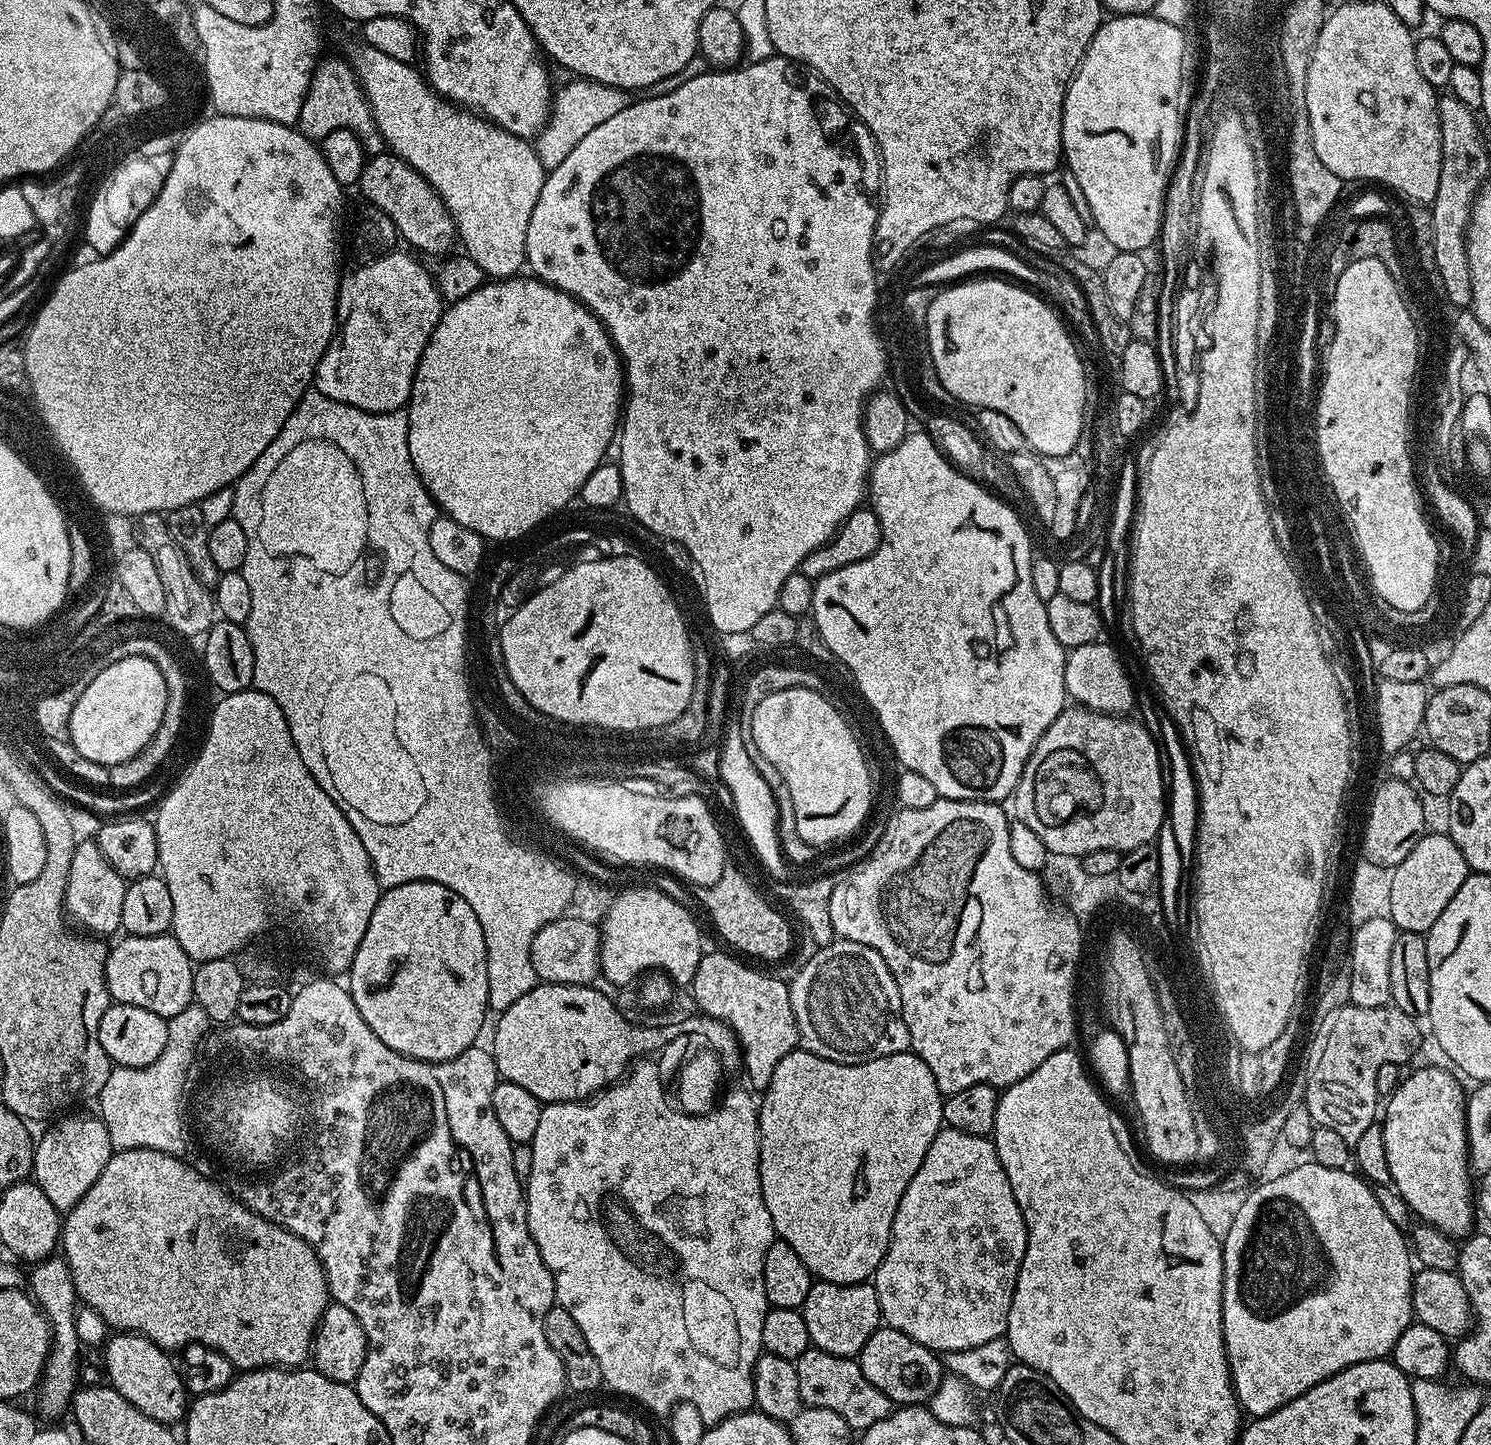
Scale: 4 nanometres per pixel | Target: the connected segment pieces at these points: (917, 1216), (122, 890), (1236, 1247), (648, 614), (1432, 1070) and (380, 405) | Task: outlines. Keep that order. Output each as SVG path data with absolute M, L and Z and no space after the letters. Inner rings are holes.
M941 1127L934 1142L930 1142L930 1150L926 1150L926 1158L922 1158L922 1166L918 1166L918 1174L910 1178L910 1186L906 1186L906 1194L902 1194L902 1202L898 1202L898 1210L894 1214L892 1223L892 1237L874 1277L874 1287L878 1294L883 1323L889 1328L906 1334L906 1338L926 1346L931 1352L937 1354L967 1350L972 1346L985 1345L986 1342L1003 1337L1008 1330L1010 1302L1014 1298L1014 1286L1018 1278L1018 1270L1022 1266L1022 1258L1026 1254L1027 1241L1028 1227L1022 1218L1022 1210L1014 1198L1014 1190L1010 1190L1010 1178L1006 1178L1006 1170L1002 1170L1002 1162L996 1153L995 1143L987 1136L962 1134L962 1130Z
M95 839L81 840L70 861L70 878L64 887L64 911L77 929L100 938L108 938L111 932L119 933L122 922L122 901L126 899L128 884L110 866L102 850L98 850Z
M1311 1162L1298 1166L1297 1169L1291 1170L1288 1174L1283 1174L1274 1181L1266 1181L1257 1183L1257 1188L1245 1195L1242 1202L1242 1208L1238 1210L1238 1214L1231 1223L1230 1232L1222 1239L1222 1247L1224 1250L1224 1289L1222 1290L1222 1326L1224 1327L1224 1349L1226 1350L1226 1358L1228 1359L1228 1369L1232 1375L1232 1388L1236 1392L1236 1401L1240 1404L1241 1409L1245 1413L1249 1412L1249 1417L1255 1418L1265 1416L1274 1410L1278 1410L1284 1404L1290 1403L1294 1398L1298 1398L1302 1394L1306 1394L1306 1390L1310 1390L1314 1386L1318 1386L1318 1382L1322 1382L1326 1378L1330 1378L1334 1374L1338 1374L1342 1370L1349 1368L1351 1364L1358 1362L1366 1362L1367 1360L1382 1360L1391 1357L1394 1350L1394 1342L1398 1342L1398 1338L1402 1338L1402 1330L1406 1330L1414 1323L1412 1315L1412 1277L1414 1275L1414 1257L1410 1251L1409 1241L1400 1233L1400 1228L1394 1221L1388 1217L1386 1209L1380 1205L1380 1200L1371 1192L1373 1189L1355 1171L1345 1170L1343 1168L1327 1168L1321 1164L1313 1164Z
M621 554L619 556L611 556L608 558L608 564L584 564L584 568L576 568L576 572L568 572L568 576L564 576L564 580L560 580L560 584L552 584L552 588L548 588L548 592L540 592L540 596L536 596L536 600L532 600L532 604L519 605L516 613L509 620L503 621L506 634L506 652L509 655L509 669L515 674L517 684L521 684L524 692L530 693L530 698L534 702L540 703L540 708L549 709L555 716L565 715L566 718L587 718L596 724L617 724L618 726L639 726L640 724L659 724L673 720L679 716L680 712L686 710L687 703L691 695L688 690L691 688L692 681L698 678L698 664L693 659L694 640L684 640L684 629L680 628L680 616L676 616L676 608L672 608L672 600L668 600L668 596L664 596L664 588L660 588L660 584L656 584L656 576L652 576L652 572L648 572L648 568L644 568L644 558L636 564L640 556L636 554Z
M1421 1067L1401 1079L1382 1108L1391 1187L1396 1188L1397 1194L1408 1203L1409 1210L1420 1216L1416 1218L1433 1224L1448 1236L1464 1238L1473 1231L1474 1217L1474 1176L1470 1171L1466 1088L1447 1072L1447 1067Z
M400 251L377 255L369 264L354 269L349 276L347 273L340 281L340 293L336 299L336 333L318 362L314 381L315 391L326 394L326 398L334 402L367 412L399 412L412 397L414 374L422 350L426 350L426 342L430 342L430 334L434 334L434 326L438 326L446 301L440 295L433 273L427 272L411 251Z

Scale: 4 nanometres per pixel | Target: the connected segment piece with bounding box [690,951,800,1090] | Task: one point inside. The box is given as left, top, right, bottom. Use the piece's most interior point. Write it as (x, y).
(756, 1007)

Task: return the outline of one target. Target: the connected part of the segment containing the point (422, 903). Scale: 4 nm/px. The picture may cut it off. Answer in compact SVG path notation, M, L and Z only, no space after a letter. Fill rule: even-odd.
M433 880L406 882L381 891L378 906L370 914L370 926L362 937L362 946L346 973L346 987L366 1018L366 1026L403 1056L426 1062L458 1058L477 1043L484 1015L489 1015L486 978L486 938L474 910L454 890Z

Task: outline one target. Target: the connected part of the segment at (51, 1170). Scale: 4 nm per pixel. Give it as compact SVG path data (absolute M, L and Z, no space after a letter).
M67 1113L59 1117L42 1136L37 1139L33 1149L33 1181L39 1186L46 1198L54 1203L56 1209L67 1212L73 1208L98 1180L105 1169L106 1162L112 1157L113 1146L110 1142L109 1131L97 1115Z

